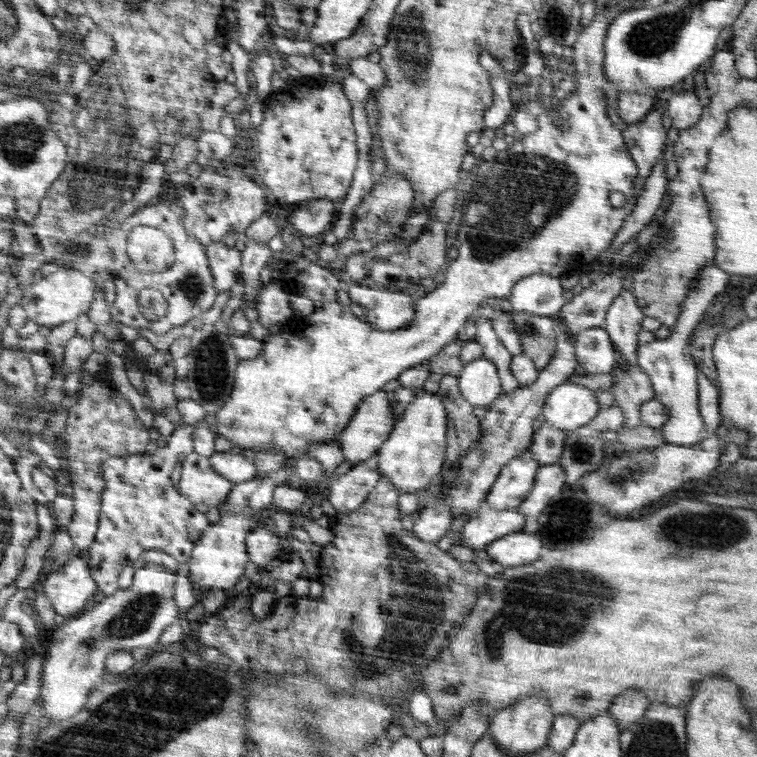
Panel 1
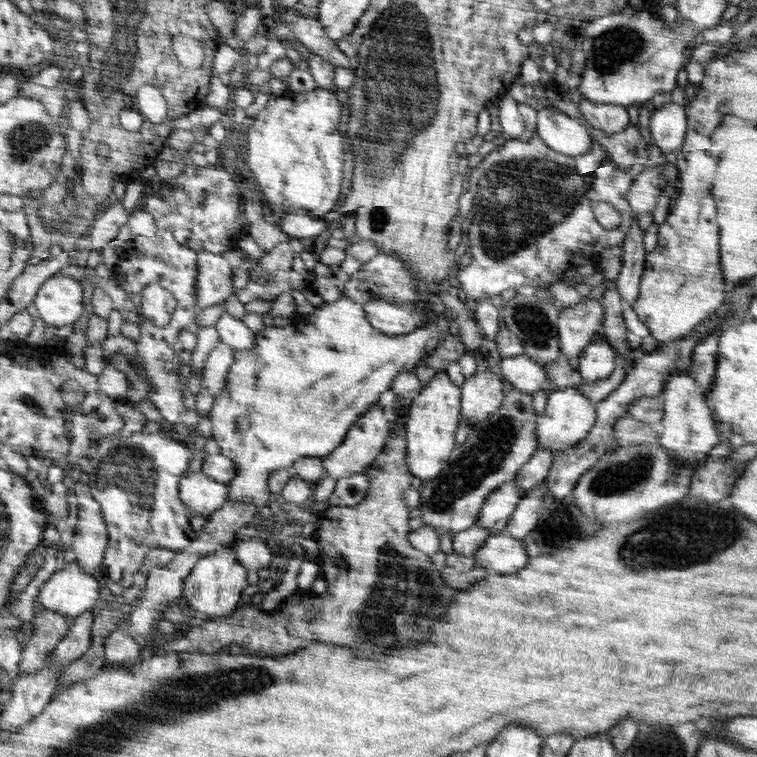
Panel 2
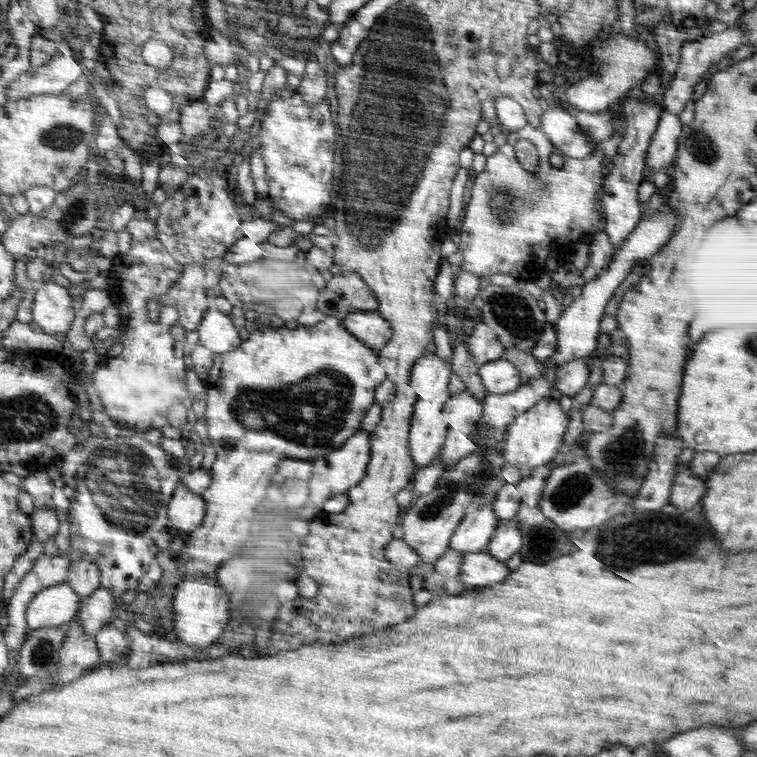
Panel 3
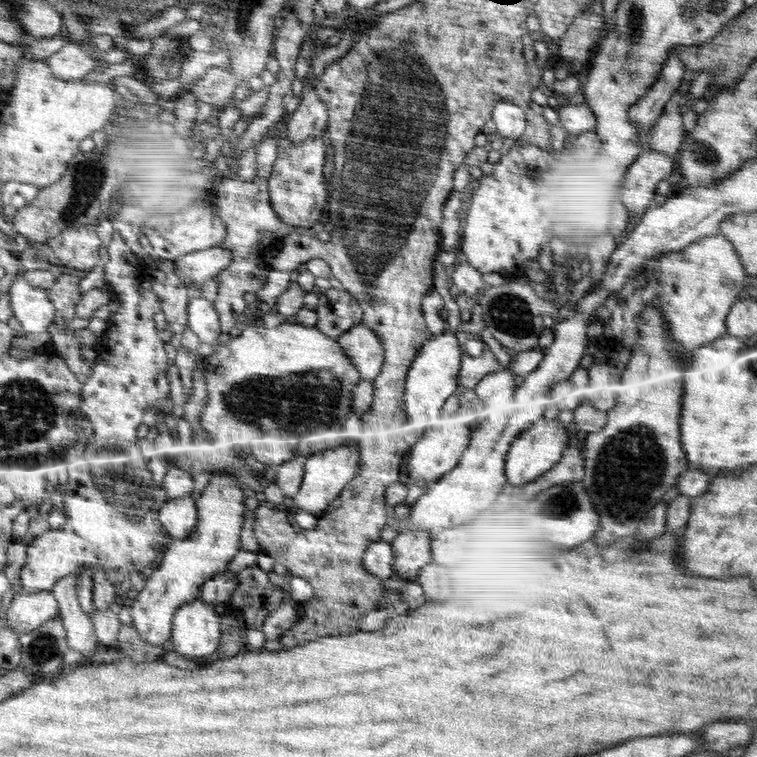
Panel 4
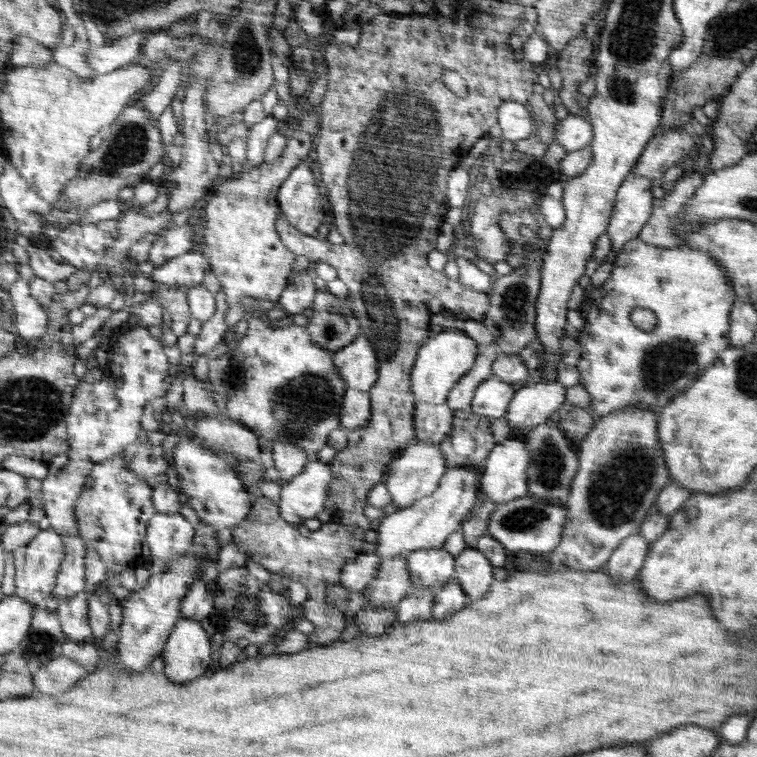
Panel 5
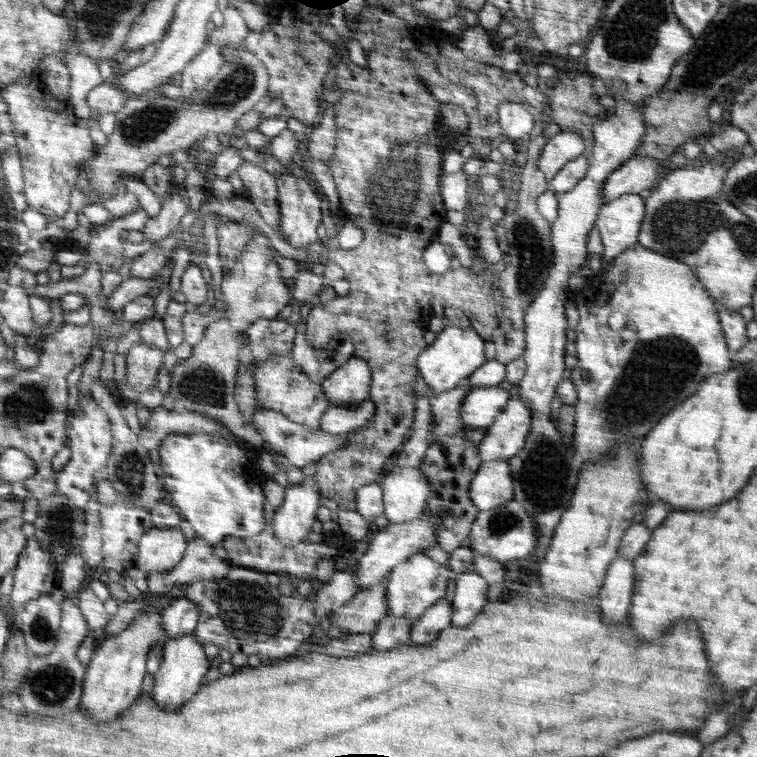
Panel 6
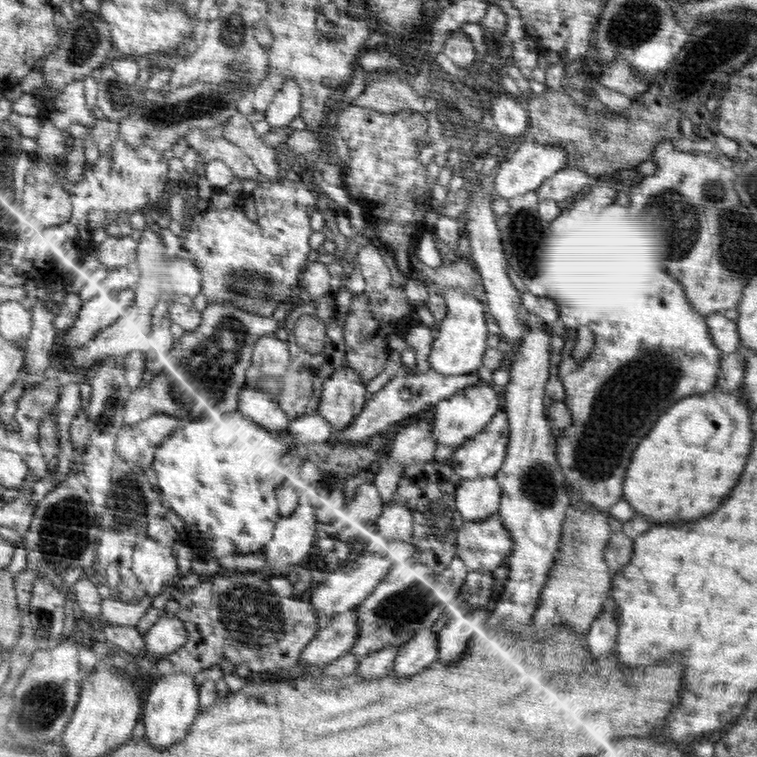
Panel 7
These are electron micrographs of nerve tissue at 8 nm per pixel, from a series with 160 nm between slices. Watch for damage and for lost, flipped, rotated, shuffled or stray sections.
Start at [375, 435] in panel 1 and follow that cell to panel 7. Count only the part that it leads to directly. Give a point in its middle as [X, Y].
[294, 535]

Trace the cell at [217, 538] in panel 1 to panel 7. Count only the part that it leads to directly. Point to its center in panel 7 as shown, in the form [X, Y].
[171, 710]

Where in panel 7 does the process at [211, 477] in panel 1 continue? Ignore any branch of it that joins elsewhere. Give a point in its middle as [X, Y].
[154, 564]

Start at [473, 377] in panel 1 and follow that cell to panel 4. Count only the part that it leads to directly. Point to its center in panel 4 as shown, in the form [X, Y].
[440, 451]

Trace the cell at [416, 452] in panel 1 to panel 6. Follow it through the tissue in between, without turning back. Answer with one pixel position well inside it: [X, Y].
[459, 351]

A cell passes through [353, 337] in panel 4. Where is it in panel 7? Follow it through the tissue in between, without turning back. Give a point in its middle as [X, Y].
[343, 396]

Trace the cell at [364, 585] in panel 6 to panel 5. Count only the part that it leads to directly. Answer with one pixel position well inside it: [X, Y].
[427, 525]

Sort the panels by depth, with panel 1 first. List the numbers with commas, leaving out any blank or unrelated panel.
1, 2, 3, 4, 5, 6, 7

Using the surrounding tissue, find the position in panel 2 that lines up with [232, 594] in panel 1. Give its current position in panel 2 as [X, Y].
[240, 592]

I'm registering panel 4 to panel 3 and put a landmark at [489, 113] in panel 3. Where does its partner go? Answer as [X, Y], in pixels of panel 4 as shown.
[490, 119]

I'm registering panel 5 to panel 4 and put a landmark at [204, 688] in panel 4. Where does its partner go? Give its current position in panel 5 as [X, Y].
[200, 689]

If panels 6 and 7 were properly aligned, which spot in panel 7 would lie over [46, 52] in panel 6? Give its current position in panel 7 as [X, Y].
[43, 50]

